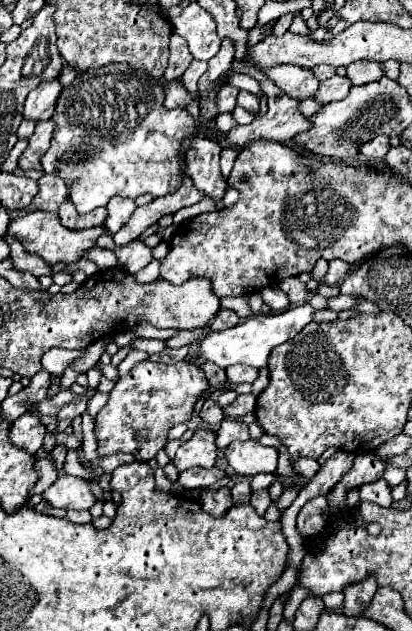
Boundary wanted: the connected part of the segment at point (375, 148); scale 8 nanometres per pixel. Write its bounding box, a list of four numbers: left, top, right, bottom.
[360,135,390,161]

